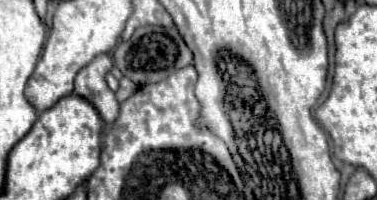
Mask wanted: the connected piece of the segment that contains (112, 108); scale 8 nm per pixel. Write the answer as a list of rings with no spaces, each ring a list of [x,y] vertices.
[[[102,54],[96,56],[90,64],[86,64],[86,68],[82,68],[74,80],[74,92],[84,96],[98,108],[106,126],[110,126],[118,116],[118,100],[106,84],[106,74],[110,72],[110,68],[110,56]]]

